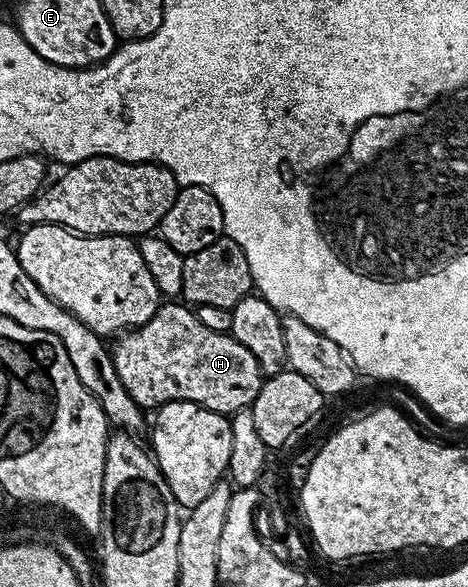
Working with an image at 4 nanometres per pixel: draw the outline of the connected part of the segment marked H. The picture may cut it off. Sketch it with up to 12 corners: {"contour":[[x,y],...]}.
{"contour":[[164,301],[111,359],[140,408],[248,409],[263,369]]}

